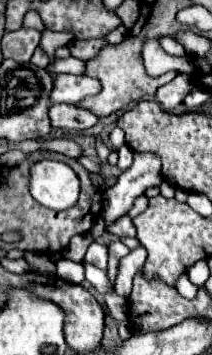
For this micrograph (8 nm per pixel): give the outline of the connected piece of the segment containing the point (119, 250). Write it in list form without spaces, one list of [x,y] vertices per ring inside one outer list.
[[[120,240],[111,243],[108,246],[108,266],[107,266],[107,275],[113,286],[115,284],[115,277],[117,275],[117,267],[121,257],[125,257],[129,253],[129,247],[124,245]]]

